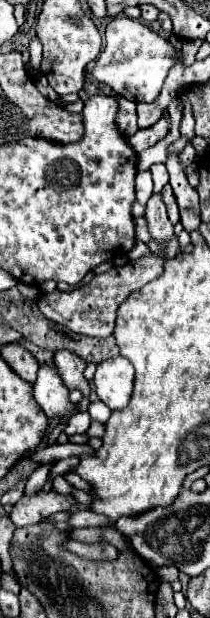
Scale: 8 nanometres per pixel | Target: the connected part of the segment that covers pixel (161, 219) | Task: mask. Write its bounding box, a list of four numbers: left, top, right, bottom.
[145,195,175,243]

